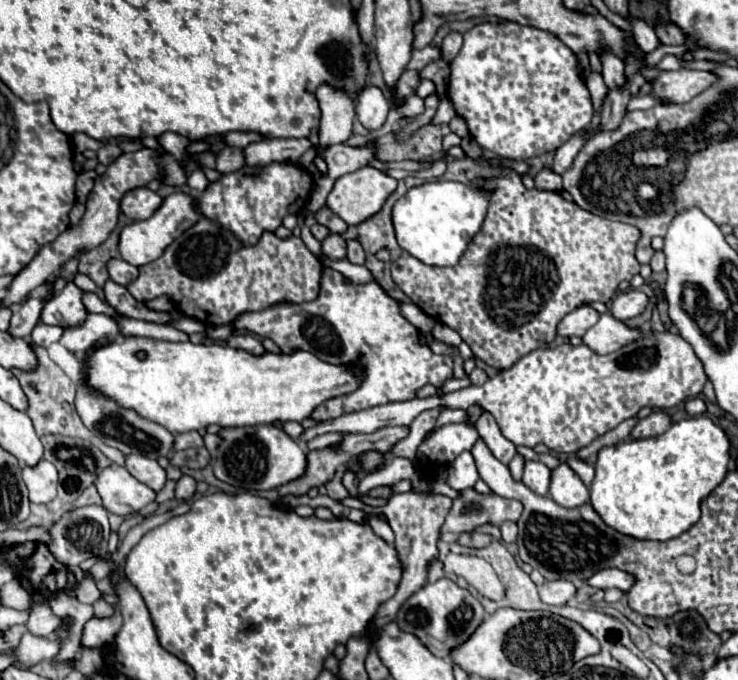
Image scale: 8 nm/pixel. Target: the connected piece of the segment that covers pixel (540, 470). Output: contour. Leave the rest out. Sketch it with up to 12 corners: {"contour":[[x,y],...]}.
{"contour":[[527,460],[523,484],[547,496],[551,470],[539,460]]}

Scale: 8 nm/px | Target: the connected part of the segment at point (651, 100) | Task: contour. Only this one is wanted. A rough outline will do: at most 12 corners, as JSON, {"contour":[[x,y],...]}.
{"contour":[[653,94],[633,98],[627,106],[631,110],[647,110],[655,104],[663,104]]}

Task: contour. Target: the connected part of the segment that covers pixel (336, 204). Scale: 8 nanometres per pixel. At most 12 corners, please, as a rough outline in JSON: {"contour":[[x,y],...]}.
{"contour":[[363,166],[337,178],[327,206],[347,224],[381,210],[397,180]]}

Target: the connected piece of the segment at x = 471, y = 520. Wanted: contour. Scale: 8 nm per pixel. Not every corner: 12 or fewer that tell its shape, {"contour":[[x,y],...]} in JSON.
{"contour":[[465,488],[443,532],[519,520],[523,504]]}

